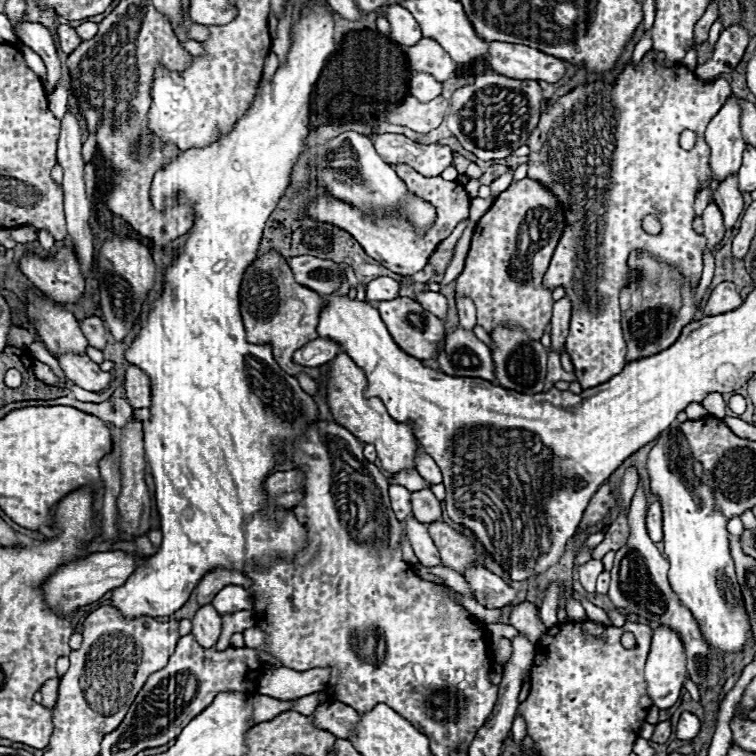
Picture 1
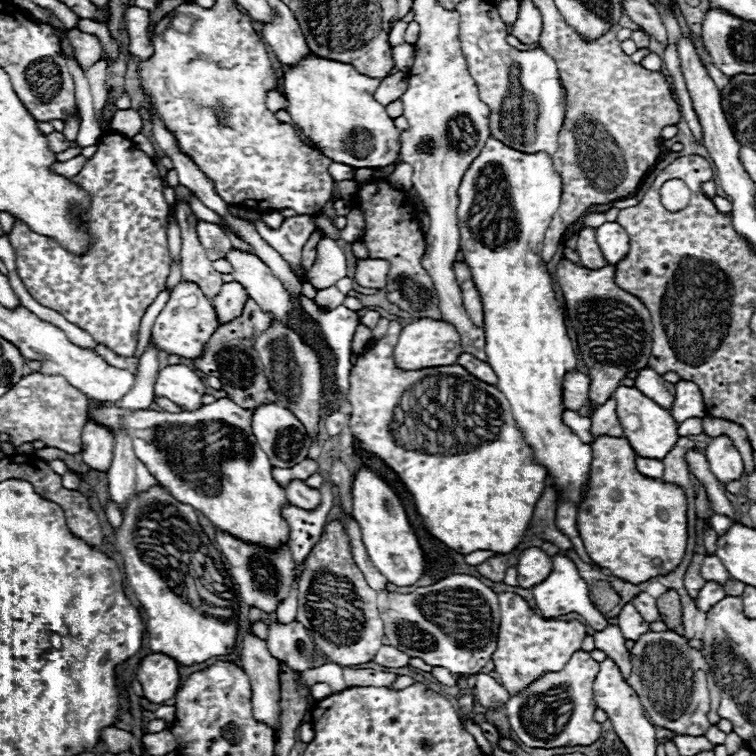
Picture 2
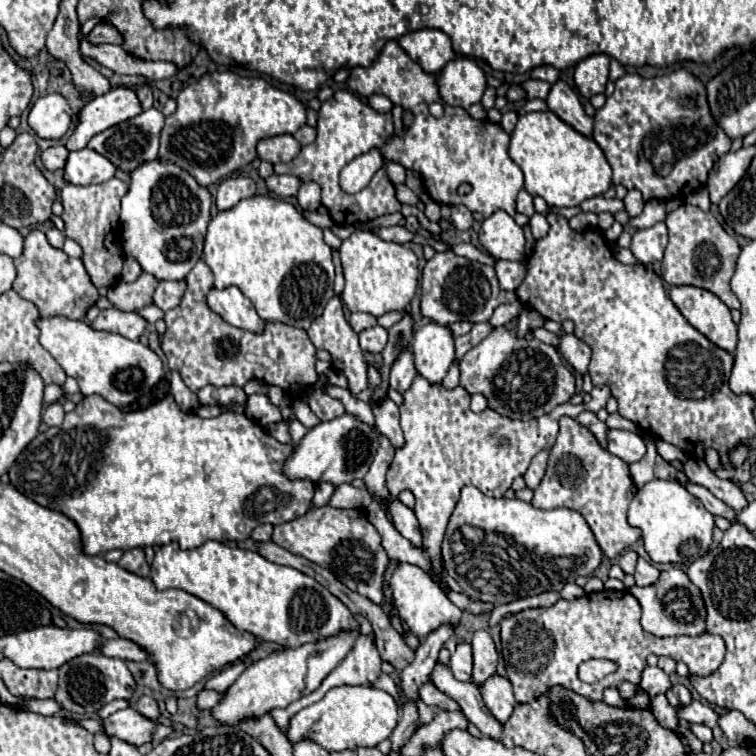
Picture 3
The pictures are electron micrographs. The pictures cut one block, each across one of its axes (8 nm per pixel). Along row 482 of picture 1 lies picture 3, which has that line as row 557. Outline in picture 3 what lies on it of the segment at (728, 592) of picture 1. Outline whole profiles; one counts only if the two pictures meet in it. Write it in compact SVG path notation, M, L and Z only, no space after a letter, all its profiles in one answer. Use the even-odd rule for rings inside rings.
M654 478L638 488L628 510L628 522L642 530L644 548L652 562L692 564L694 560L702 558L712 544L714 516L676 480Z

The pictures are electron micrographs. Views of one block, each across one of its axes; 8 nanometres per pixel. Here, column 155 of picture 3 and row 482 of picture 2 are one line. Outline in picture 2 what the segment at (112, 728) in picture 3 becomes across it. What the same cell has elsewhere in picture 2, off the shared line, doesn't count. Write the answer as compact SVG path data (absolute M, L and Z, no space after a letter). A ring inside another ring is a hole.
M726 436L714 438L710 442L710 446L704 450L704 454L706 454L706 460L708 460L708 466L710 466L712 474L722 484L728 484L732 480L742 478L742 472L744 472L742 458Z

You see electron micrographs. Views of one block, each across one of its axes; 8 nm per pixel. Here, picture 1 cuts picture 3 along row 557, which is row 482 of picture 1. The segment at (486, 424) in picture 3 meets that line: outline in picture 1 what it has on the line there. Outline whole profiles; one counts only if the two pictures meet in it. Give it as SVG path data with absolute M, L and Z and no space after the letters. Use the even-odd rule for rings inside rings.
M418 444L416 456L414 456L414 462L416 462L416 470L420 472L420 476L422 476L428 484L440 484L440 482L442 482L440 468L438 468L436 462L424 452L424 448L422 448L420 444Z

